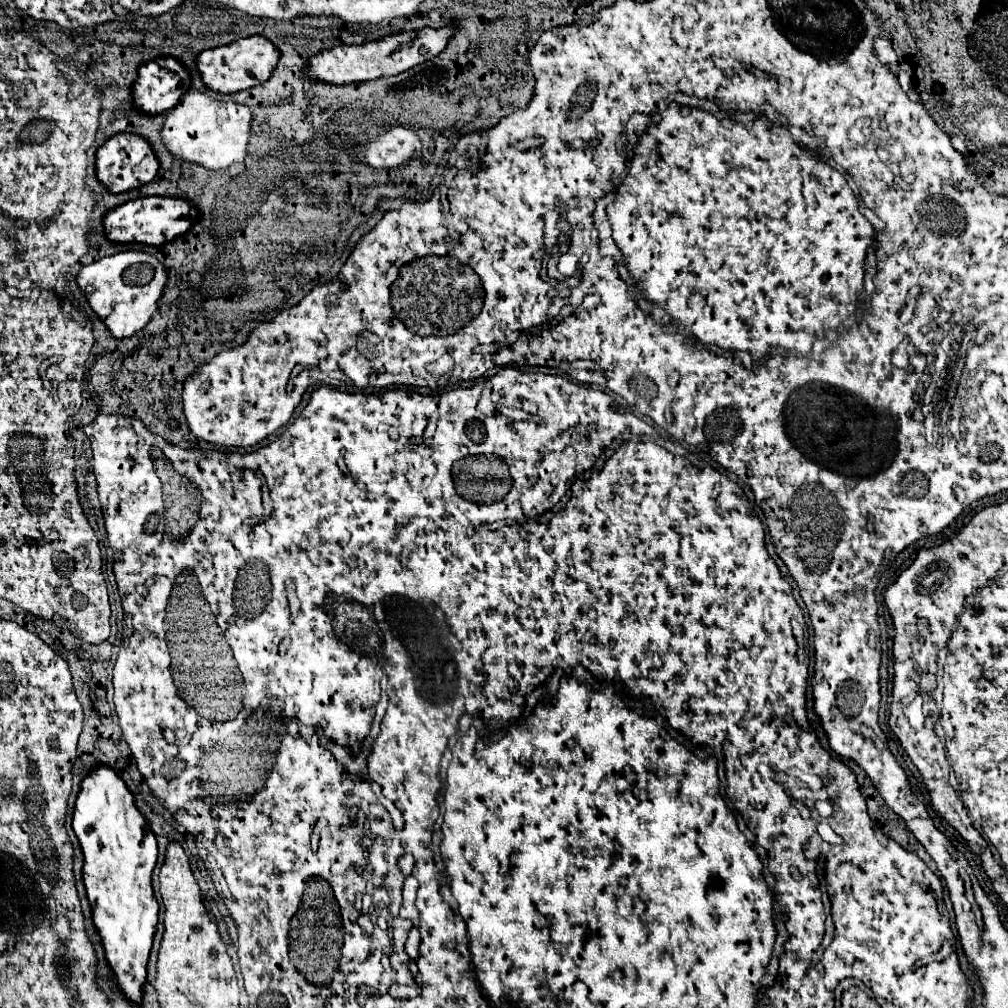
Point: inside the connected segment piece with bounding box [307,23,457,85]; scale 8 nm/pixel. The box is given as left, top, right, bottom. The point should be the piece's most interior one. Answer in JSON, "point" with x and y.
{"point":[393,54]}

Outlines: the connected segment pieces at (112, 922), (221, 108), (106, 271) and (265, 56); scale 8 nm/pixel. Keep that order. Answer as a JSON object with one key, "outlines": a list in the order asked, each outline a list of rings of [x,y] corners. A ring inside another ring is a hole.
{"outlines":[[[[95,765],[89,775],[81,781],[81,791],[75,801],[75,813],[73,813],[73,831],[81,843],[85,865],[83,865],[83,881],[87,889],[87,899],[93,909],[93,923],[101,935],[101,941],[105,945],[105,957],[117,977],[119,987],[125,991],[125,995],[139,1003],[141,1001],[141,985],[147,977],[147,959],[151,951],[151,941],[157,925],[157,899],[151,885],[151,873],[157,863],[157,839],[151,831],[145,815],[137,809],[135,797],[125,785],[125,781],[119,777],[119,773],[109,765]]],[[[201,91],[183,95],[177,107],[167,113],[161,137],[167,149],[183,159],[195,161],[207,169],[227,169],[231,163],[243,163],[247,157],[247,143],[253,135],[253,113],[249,105],[235,101],[219,101]]],[[[121,251],[111,257],[103,257],[85,265],[77,275],[77,283],[85,291],[89,305],[117,339],[135,335],[151,321],[163,297],[167,279],[167,267],[155,255],[143,251]]],[[[251,35],[251,37],[245,37],[245,39],[233,41],[229,45],[203,51],[197,59],[197,67],[201,71],[201,77],[203,77],[205,85],[211,87],[213,91],[237,93],[237,91],[243,91],[243,89],[265,83],[271,77],[273,69],[277,67],[279,57],[281,57],[279,49],[267,37]]]]}

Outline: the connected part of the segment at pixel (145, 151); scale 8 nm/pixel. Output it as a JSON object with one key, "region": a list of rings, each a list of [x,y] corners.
{"region":[[[117,133],[97,149],[95,169],[99,181],[107,185],[111,193],[123,193],[151,183],[159,171],[159,159],[145,137],[139,137],[135,133]]]}

